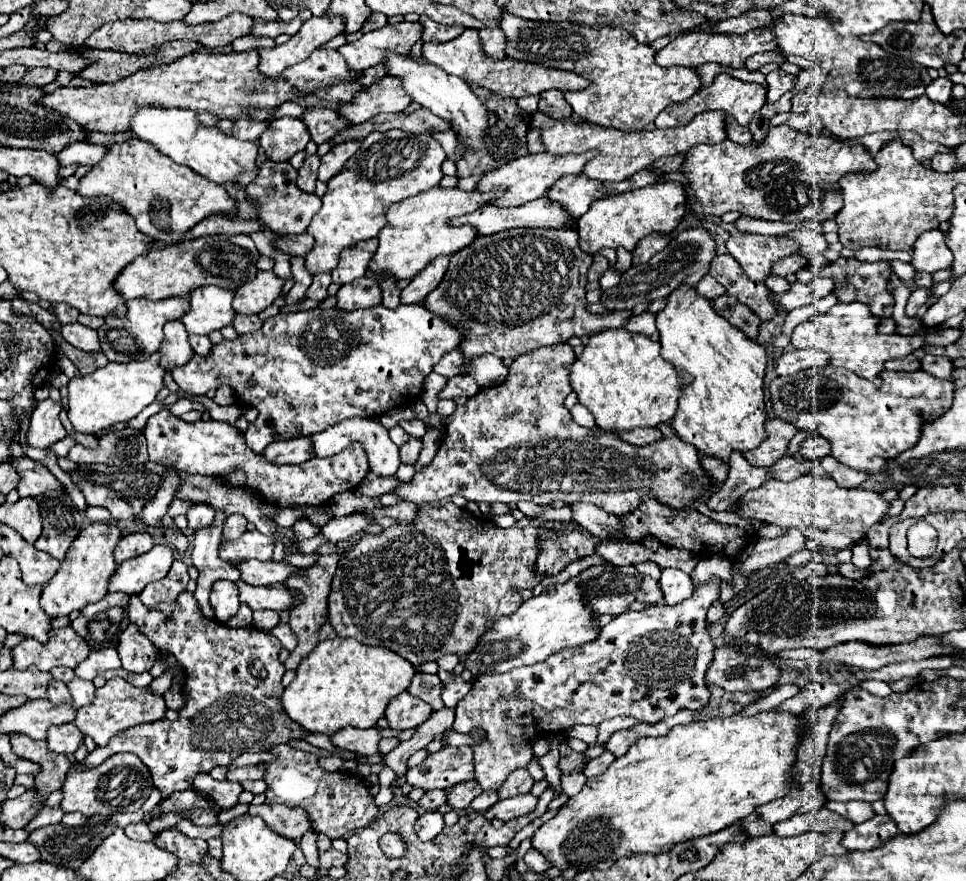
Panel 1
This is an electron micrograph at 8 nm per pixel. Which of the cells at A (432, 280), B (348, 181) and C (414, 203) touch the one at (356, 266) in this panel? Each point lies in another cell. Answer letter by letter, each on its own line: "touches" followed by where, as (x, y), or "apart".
A: apart
B: touches (350, 246)
C: touches (372, 255)

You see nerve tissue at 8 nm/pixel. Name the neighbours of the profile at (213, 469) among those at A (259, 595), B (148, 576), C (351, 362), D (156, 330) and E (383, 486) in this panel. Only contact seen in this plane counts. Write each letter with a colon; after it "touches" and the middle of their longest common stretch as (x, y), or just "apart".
A: apart
B: apart
C: touches (249, 446)
D: apart
E: touches (362, 481)

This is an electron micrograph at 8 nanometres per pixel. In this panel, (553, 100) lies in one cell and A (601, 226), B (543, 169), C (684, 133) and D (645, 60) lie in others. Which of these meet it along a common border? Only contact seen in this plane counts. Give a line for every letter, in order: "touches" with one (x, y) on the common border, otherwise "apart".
A: apart
B: apart
C: touches (554, 118)
D: touches (568, 103)

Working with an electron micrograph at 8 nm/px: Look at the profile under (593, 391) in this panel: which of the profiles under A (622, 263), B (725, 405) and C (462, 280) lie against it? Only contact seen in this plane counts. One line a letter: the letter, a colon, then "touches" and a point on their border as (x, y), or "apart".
A: apart
B: touches (668, 361)
C: touches (606, 329)

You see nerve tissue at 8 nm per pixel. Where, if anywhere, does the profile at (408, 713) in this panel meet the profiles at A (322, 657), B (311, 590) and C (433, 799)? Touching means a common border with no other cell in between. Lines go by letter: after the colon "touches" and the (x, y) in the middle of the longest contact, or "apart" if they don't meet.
A: touches (392, 698)
B: apart
C: apart

